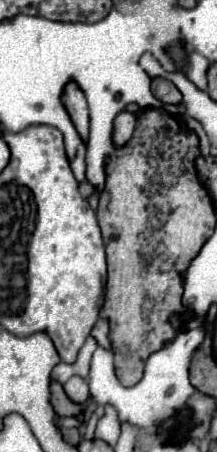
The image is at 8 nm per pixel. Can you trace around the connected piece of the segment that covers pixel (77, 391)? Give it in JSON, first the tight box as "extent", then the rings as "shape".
{"extent":[63,383,89,405],"shape":[[[65,383],[63,389],[65,389],[67,397],[69,397],[73,403],[83,405],[83,403],[89,399],[89,387],[87,387],[87,383]]]}

